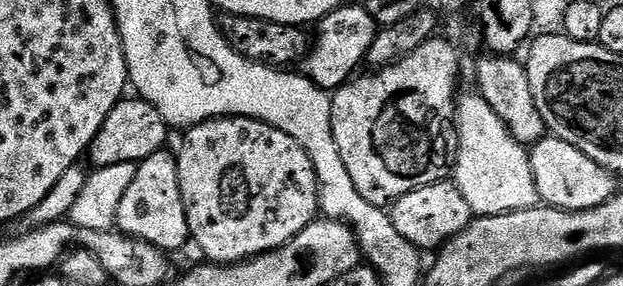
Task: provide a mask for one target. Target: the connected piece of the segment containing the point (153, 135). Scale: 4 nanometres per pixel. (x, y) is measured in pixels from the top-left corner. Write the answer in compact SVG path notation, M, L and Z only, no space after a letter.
M130 99L119 100L90 144L88 160L91 160L94 168L121 164L139 165L142 161L152 158L152 154L161 152L167 147L166 139L172 135L172 132L160 110L156 110L156 106L152 106L147 100Z

